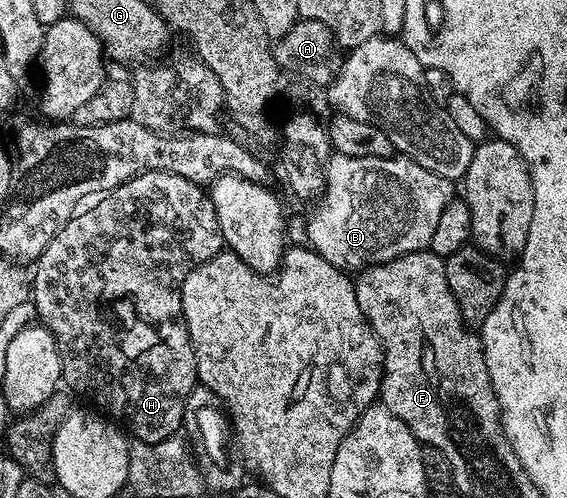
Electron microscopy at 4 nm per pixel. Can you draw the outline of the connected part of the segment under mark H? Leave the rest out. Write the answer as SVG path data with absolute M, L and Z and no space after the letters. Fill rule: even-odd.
M163 173L164 183L152 179L155 178L137 175L136 178L115 187L114 190L97 198L91 205L85 206L83 210L73 215L70 221L66 221L66 225L62 225L62 229L58 229L58 233L54 233L54 237L46 245L40 258L35 260L36 272L33 270L30 275L30 301L36 307L36 319L47 327L58 345L60 374L63 382L69 383L67 386L73 392L81 391L82 394L95 399L97 403L95 406L101 412L107 413L113 420L123 424L130 432L131 438L141 443L157 443L163 439L171 439L181 430L184 410L189 399L193 398L195 391L192 390L198 387L198 380L196 349L192 346L192 338L188 335L188 327L184 323L179 288L192 269L198 264L205 263L210 257L216 256L224 247L217 211L211 198L206 197L205 188L201 184L186 181L186 177L178 177L174 173Z

